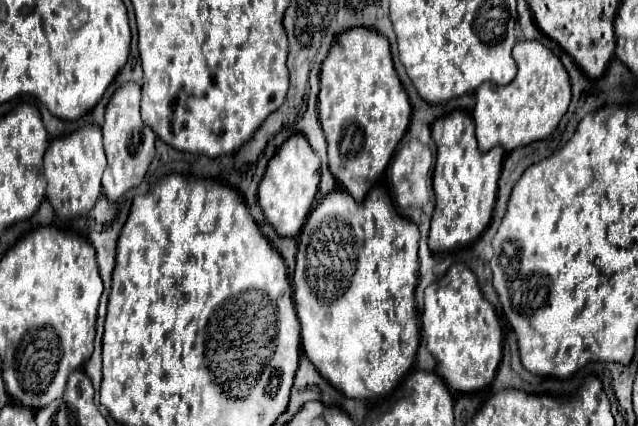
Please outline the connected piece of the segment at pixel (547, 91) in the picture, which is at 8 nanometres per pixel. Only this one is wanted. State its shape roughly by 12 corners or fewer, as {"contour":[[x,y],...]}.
{"contour":[[513,47],[517,77],[477,89],[481,151],[549,137],[571,101],[563,63]]}

